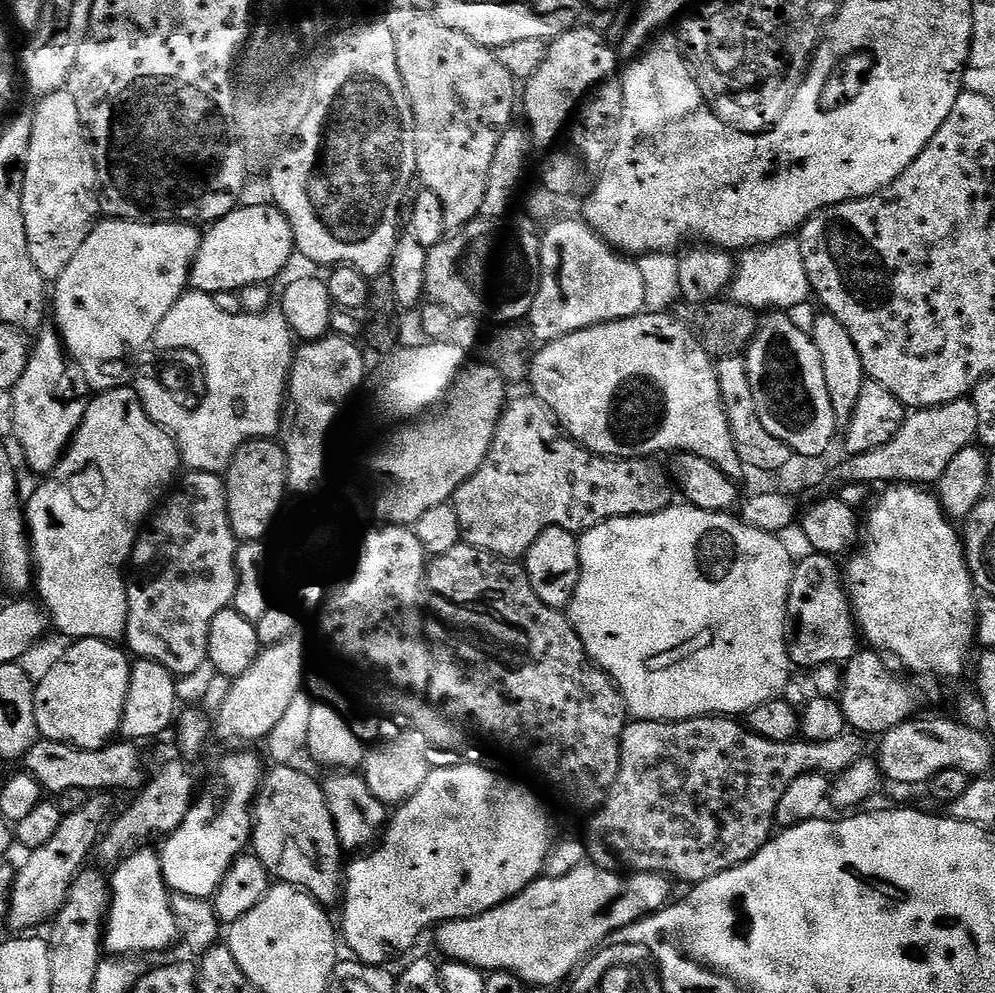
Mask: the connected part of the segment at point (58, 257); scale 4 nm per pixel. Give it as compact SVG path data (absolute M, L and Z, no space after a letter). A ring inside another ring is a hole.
M68 91L51 92L39 103L36 114L31 117L33 132L30 134L26 182L22 190L22 214L26 214L26 238L30 242L30 258L34 258L34 266L38 266L38 274L42 274L45 281L55 282L64 273L66 266L70 266L74 254L82 250L82 242L86 242L98 223L97 157L92 156L93 149L82 127L78 106Z

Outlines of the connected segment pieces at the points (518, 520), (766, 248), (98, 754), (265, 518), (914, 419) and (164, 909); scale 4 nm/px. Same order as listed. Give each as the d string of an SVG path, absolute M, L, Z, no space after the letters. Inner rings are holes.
M527 394L521 400L513 399L507 405L504 415L501 417L500 426L496 429L496 437L492 443L491 452L488 459L473 476L466 481L457 490L454 497L454 507L456 513L460 516L460 527L463 535L470 543L476 547L476 550L483 550L492 553L497 558L520 558L527 553L527 550L544 531L553 526L557 528L569 528L571 532L583 534L588 529L598 526L607 520L614 518L622 518L623 516L649 516L655 512L662 512L665 508L673 503L672 500L672 480L668 477L668 472L664 468L659 468L658 465L652 464L651 459L637 458L635 460L622 460L619 458L609 458L599 456L595 452L589 452L584 445L577 443L558 423L556 415L544 405L541 400L534 394Z
M785 238L773 240L770 244L761 244L749 248L738 260L738 271L730 289L730 296L737 304L762 310L772 308L784 310L787 304L800 304L809 295L813 295L812 279L804 265L804 255L799 239Z
M39 739L37 740L35 746L31 748L27 754L27 756L24 757L22 764L23 767L26 766L28 768L27 771L32 775L33 778L36 779L40 783L41 789L45 793L48 792L84 792L83 794L100 794L103 793L105 790L112 790L108 788L136 788L135 790L143 789L145 783L146 783L146 775L144 776L144 760L142 757L140 757L140 752L135 743L132 742L119 742L120 744L116 744L117 742L109 743L107 746L102 748L75 748L73 744L63 744L62 742L58 742L57 740L46 740L46 739Z
M272 438L247 440L236 451L226 469L228 517L233 534L240 542L260 542L273 531L288 492L288 463L283 443Z
M971 399L955 400L949 404L943 404L937 408L921 408L913 411L905 419L893 440L886 442L880 448L869 452L858 452L843 459L834 471L824 479L820 486L795 496L762 494L749 497L746 506L745 521L755 528L773 534L783 533L792 522L799 519L803 507L810 507L816 501L833 495L836 491L852 484L867 484L875 486L895 486L901 482L915 484L917 486L932 486L946 474L946 466L954 462L954 454L969 447L978 436L978 410ZM932 484L932 485L928 485Z
M141 846L123 857L115 868L116 873L110 876L112 903L106 921L108 929L102 932L103 951L112 958L132 958L144 954L140 952L160 952L170 947L178 940L180 928L176 924L159 851L152 846Z

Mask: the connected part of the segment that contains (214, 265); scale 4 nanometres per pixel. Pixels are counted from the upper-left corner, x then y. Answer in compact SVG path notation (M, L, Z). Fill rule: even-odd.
M268 202L246 204L215 221L201 235L190 277L195 291L239 293L252 284L267 285L294 257L292 227L279 208Z

